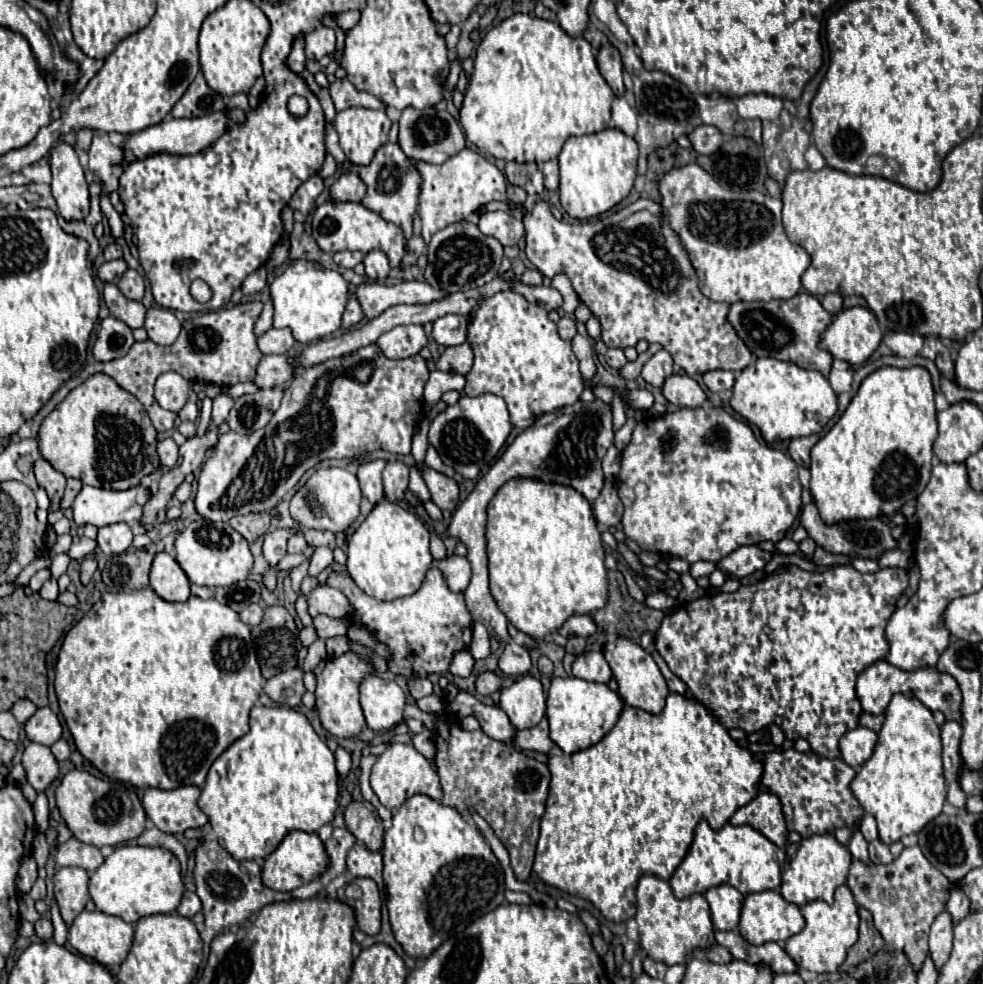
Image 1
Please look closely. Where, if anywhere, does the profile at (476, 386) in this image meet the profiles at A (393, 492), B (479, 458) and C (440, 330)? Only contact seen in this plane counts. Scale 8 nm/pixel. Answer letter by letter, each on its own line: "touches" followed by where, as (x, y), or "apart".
A: apart
B: touches (498, 396)
C: touches (466, 331)

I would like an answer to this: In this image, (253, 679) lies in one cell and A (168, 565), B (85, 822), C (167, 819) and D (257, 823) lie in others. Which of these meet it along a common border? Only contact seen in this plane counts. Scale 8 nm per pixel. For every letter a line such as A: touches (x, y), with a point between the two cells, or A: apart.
A: touches (167, 600)
B: touches (122, 782)
C: touches (174, 788)
D: touches (231, 744)

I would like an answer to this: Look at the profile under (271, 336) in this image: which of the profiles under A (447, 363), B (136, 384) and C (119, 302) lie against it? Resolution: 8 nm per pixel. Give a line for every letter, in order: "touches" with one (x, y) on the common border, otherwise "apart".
A: apart
B: touches (258, 346)
C: apart

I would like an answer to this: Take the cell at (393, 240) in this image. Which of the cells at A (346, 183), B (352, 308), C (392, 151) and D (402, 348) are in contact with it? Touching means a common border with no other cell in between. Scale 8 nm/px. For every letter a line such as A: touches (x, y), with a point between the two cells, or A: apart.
A: touches (345, 201)
B: apart
C: touches (384, 219)
D: apart

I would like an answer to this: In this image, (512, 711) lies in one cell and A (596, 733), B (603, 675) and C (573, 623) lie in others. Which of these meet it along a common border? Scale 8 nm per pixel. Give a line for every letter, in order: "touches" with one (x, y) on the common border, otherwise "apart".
A: touches (545, 707)
B: apart
C: apart

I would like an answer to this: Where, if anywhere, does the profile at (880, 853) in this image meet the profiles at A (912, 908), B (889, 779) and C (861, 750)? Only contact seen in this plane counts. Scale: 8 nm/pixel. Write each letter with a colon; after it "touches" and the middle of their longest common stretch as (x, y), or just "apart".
A: touches (888, 862)
B: touches (887, 843)
C: apart

